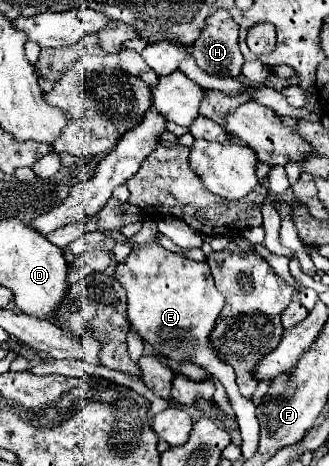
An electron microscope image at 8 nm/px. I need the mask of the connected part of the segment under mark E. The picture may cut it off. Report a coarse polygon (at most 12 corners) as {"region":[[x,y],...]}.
{"region":[[152,241],[114,277],[158,355],[240,395],[208,339],[224,297],[208,263]]}

